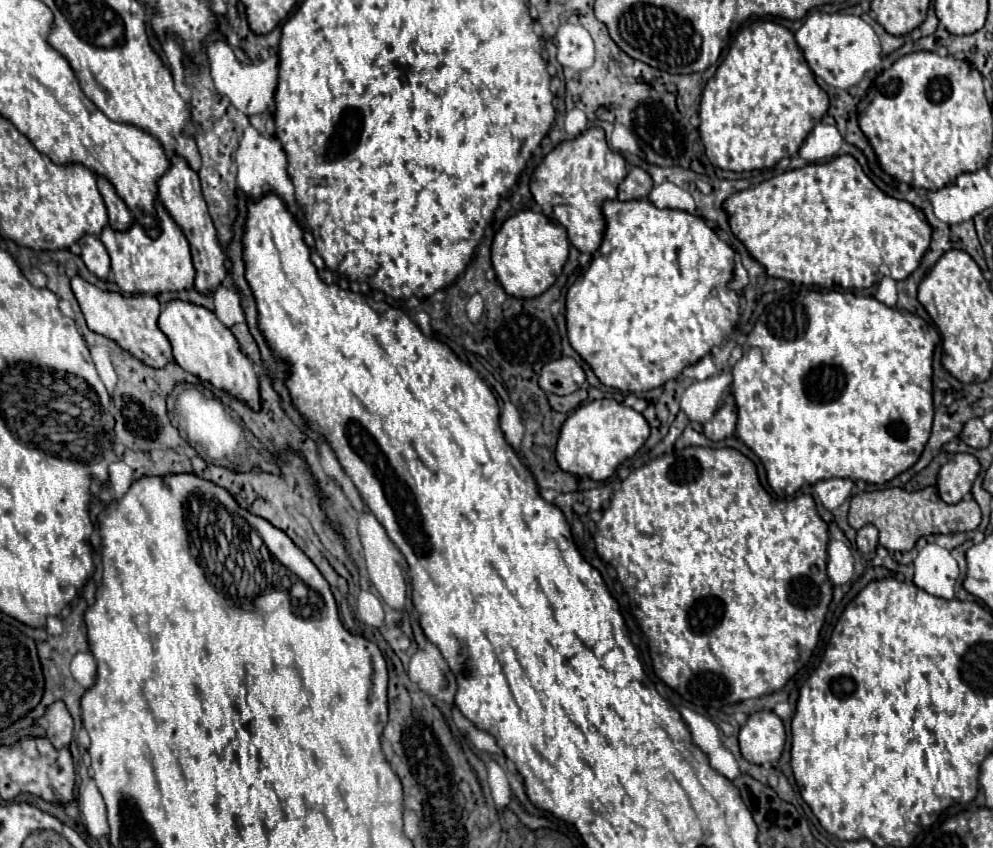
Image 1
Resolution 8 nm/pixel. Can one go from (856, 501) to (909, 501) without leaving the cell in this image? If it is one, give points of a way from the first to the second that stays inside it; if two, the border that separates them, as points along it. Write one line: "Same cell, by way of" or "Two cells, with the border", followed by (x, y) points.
Same cell, by way of (905, 496)

